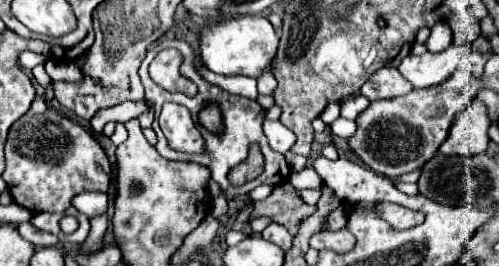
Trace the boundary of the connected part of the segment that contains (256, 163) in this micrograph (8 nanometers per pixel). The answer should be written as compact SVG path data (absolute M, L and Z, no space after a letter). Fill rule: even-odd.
M251 145L249 147L249 157L245 163L237 165L231 173L229 173L229 181L233 185L241 185L245 181L251 181L255 179L257 175L261 175L263 171L263 153L259 149L259 145Z

